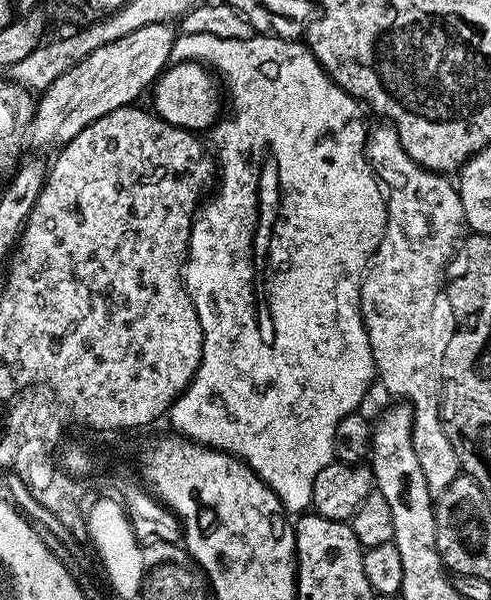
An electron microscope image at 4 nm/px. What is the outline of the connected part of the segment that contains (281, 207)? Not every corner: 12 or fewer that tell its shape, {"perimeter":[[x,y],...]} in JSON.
{"perimeter":[[298,40],[221,75],[168,421],[312,506],[376,382],[364,106]]}

